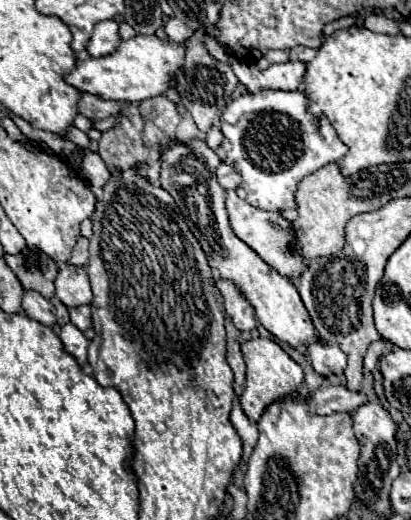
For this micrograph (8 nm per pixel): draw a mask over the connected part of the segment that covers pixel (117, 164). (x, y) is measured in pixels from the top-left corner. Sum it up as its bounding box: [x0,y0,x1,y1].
[99,105,151,171]

